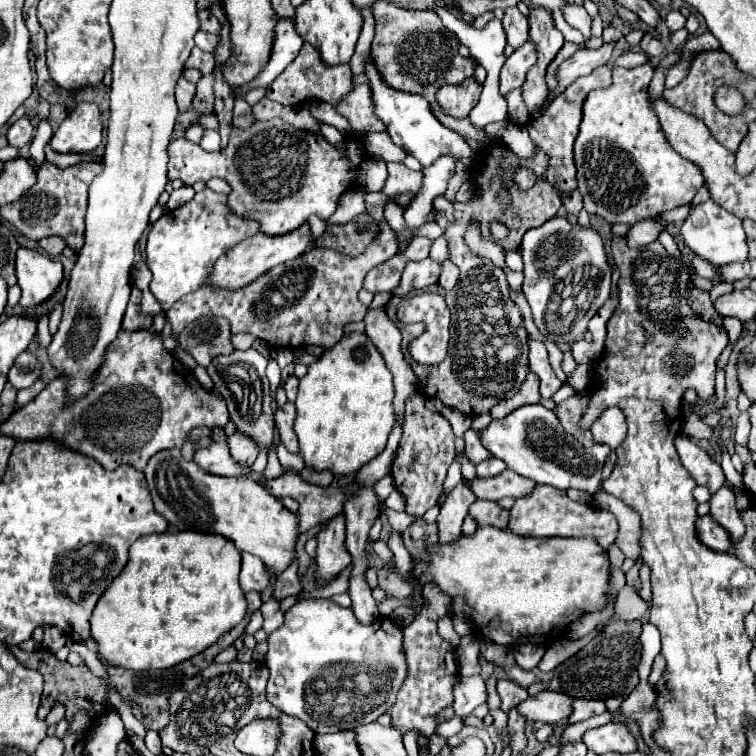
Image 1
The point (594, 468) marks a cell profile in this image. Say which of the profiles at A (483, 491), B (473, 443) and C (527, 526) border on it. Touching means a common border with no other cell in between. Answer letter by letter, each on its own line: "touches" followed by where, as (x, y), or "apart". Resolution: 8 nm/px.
A: touches (521, 474)
B: touches (483, 445)
C: touches (552, 486)

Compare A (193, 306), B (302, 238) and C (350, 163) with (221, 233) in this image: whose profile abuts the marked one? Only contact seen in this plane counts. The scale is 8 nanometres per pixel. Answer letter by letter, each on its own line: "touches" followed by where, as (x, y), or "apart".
A: touches (185, 294)
B: touches (226, 252)
C: touches (241, 216)

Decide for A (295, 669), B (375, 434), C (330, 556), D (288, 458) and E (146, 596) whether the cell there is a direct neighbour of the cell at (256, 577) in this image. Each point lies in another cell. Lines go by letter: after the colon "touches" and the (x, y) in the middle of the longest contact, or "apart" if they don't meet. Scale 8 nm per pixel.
A: apart
B: apart
C: apart
D: apart
E: touches (238, 574)

